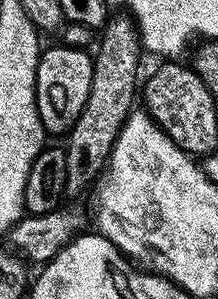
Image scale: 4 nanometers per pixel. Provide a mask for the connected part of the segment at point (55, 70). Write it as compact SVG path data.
M64 45L51 47L38 56L35 65L35 104L43 122L44 132L66 136L89 98L90 83L93 81L94 58L86 50Z

